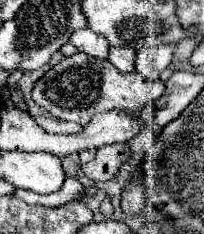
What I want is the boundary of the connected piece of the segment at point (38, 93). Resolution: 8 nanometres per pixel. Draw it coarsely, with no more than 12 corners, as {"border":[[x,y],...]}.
{"border":[[76,53],[52,67],[32,99],[86,125],[94,113],[136,111],[164,81]]}

